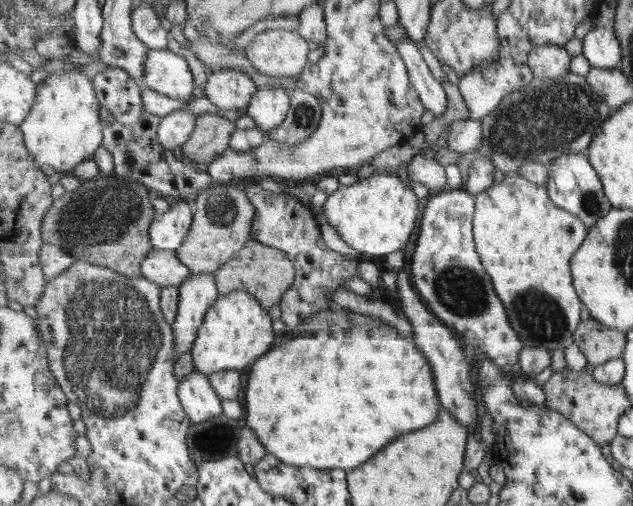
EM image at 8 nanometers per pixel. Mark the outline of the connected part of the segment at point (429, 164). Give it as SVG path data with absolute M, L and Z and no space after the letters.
M416 155L404 168L404 177L409 183L416 181L426 185L431 194L448 189L444 166L428 155Z

